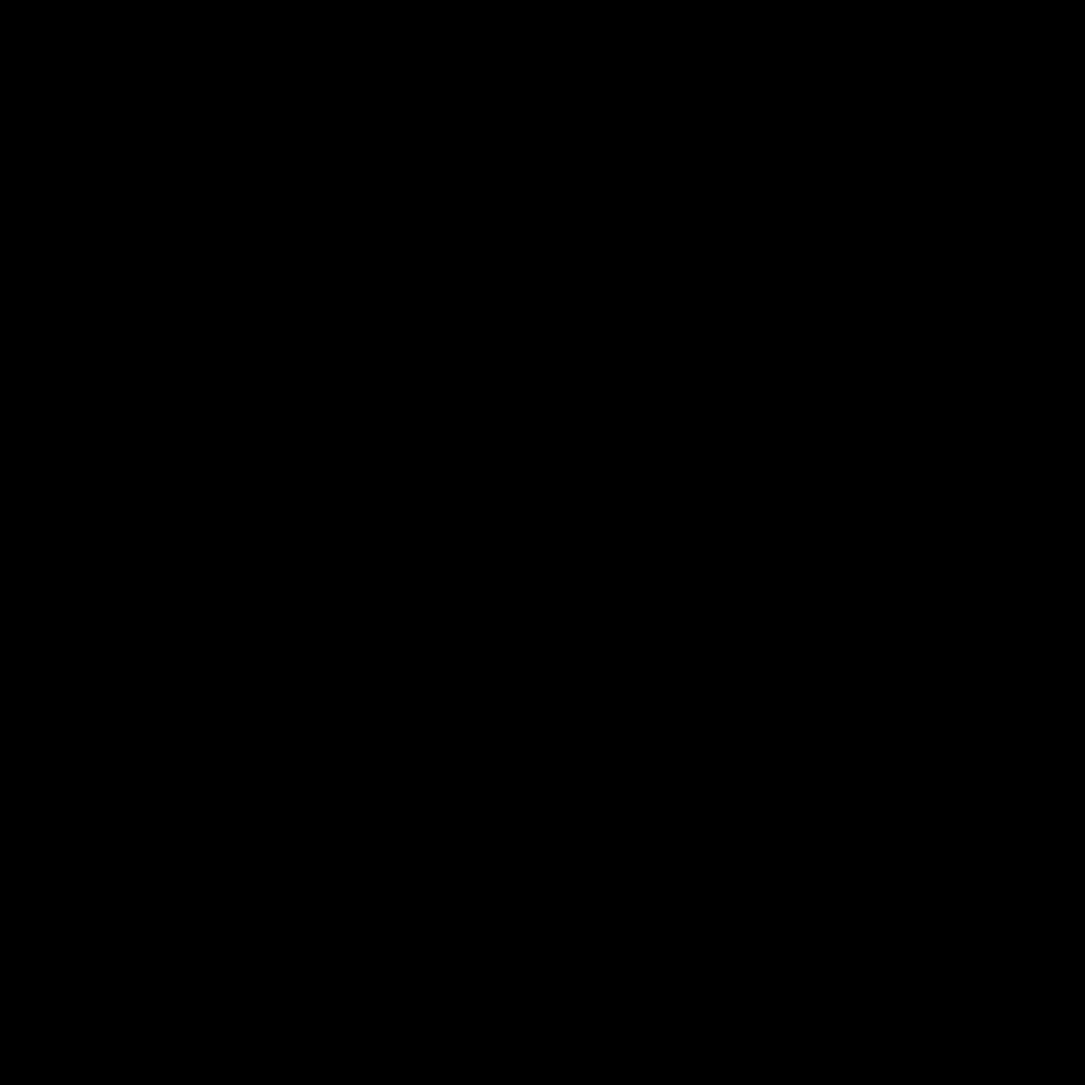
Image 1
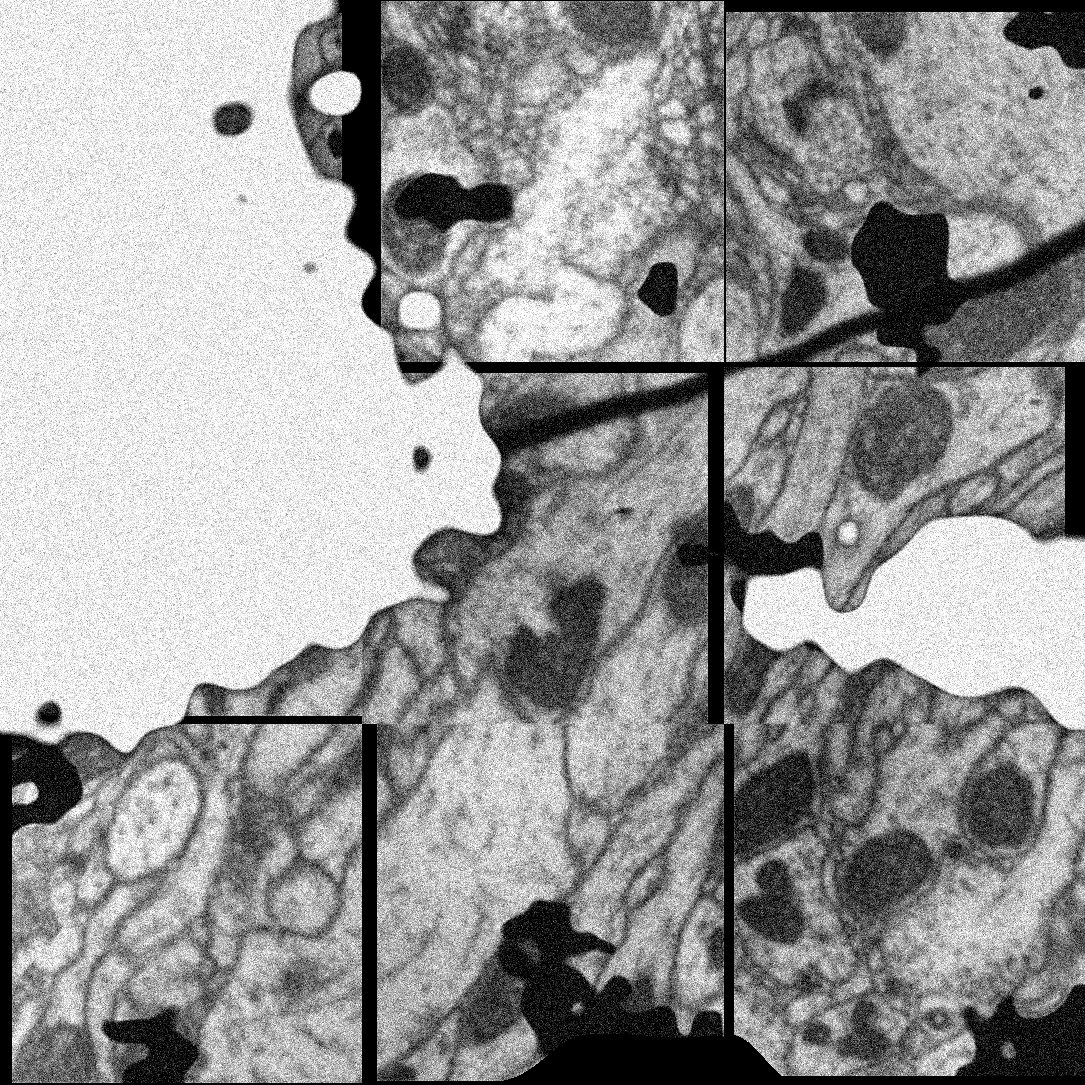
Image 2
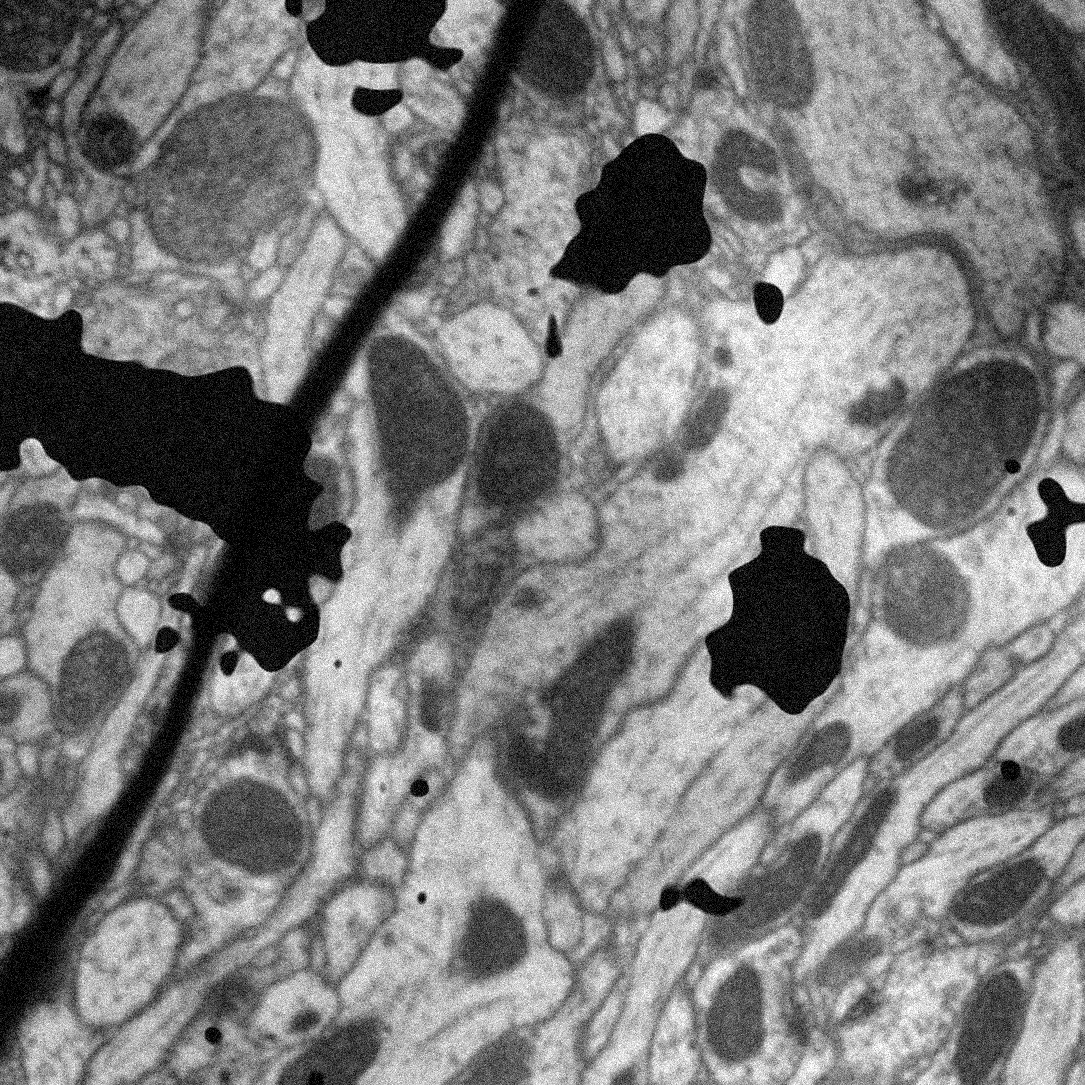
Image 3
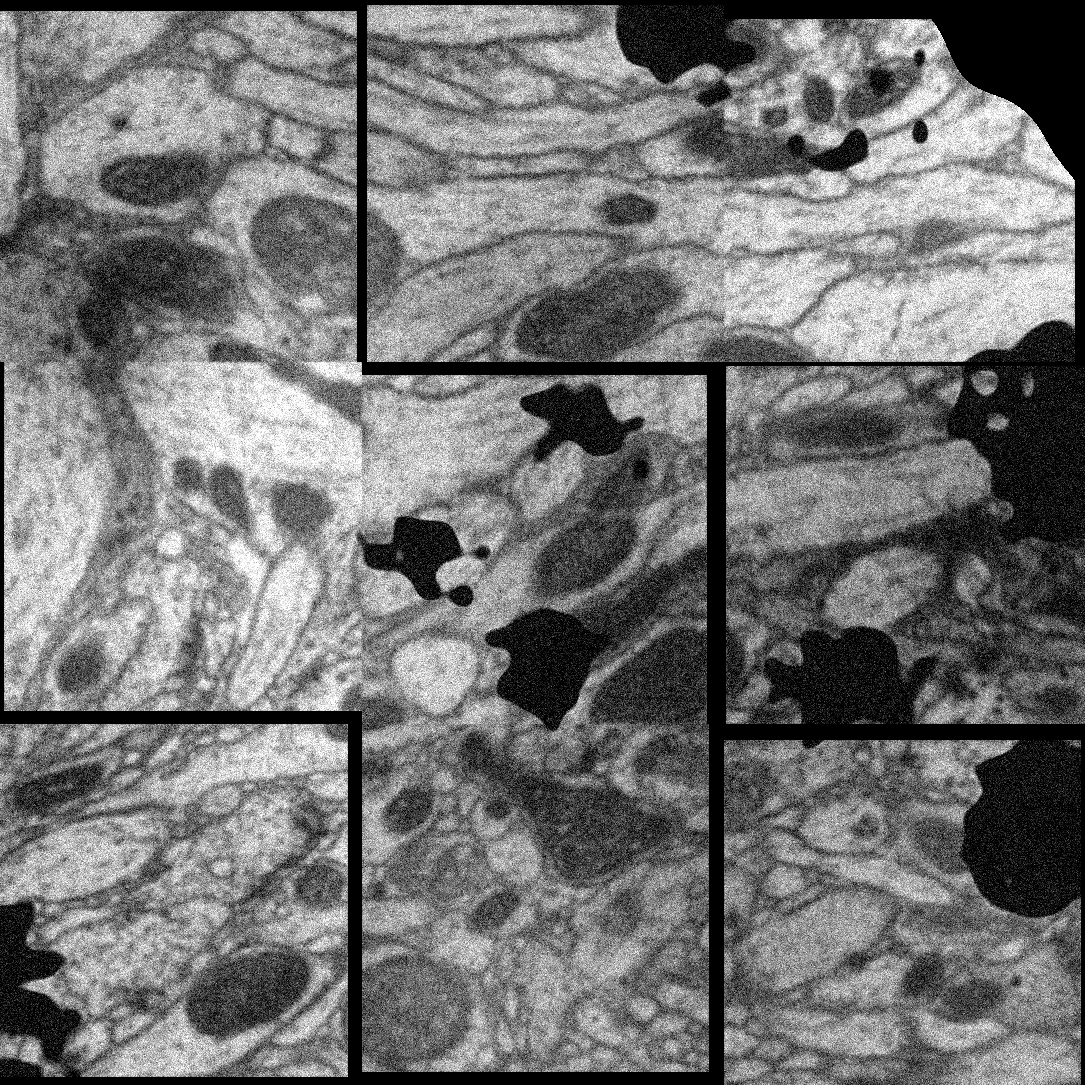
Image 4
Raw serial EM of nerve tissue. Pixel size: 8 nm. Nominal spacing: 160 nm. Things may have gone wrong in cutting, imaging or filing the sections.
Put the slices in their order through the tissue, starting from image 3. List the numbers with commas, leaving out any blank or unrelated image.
3, 2, 4

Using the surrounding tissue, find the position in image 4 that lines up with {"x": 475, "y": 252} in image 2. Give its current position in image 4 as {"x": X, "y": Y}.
{"x": 400, "y": 752}

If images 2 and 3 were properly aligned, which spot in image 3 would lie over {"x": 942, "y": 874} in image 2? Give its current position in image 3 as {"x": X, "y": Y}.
{"x": 902, "y": 963}

